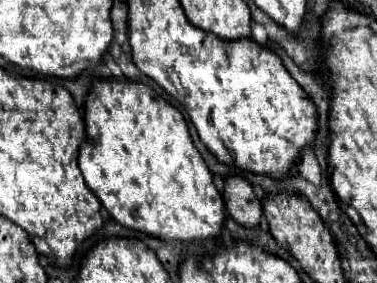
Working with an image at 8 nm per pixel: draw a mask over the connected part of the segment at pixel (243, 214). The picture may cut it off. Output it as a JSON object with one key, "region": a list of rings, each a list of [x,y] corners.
{"region":[[[229,177],[225,181],[225,205],[233,221],[243,227],[257,227],[263,217],[263,207],[253,187],[243,177]]]}

